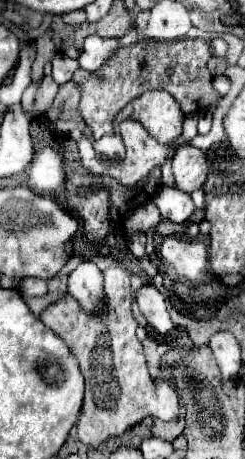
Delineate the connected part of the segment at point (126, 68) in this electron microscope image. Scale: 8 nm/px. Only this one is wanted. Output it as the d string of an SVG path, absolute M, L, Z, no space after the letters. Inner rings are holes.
M201 39L157 41L157 43L137 41L133 45L121 47L99 71L93 73L83 69L75 71L73 83L81 89L79 111L85 117L85 123L93 131L95 139L101 139L103 135L113 133L113 117L139 93L151 89L165 89L169 95L173 95L185 115L197 113L201 109L201 99L203 109L207 109L215 105L215 101L219 101L221 97L211 85L213 75L207 69L209 57L211 49Z

